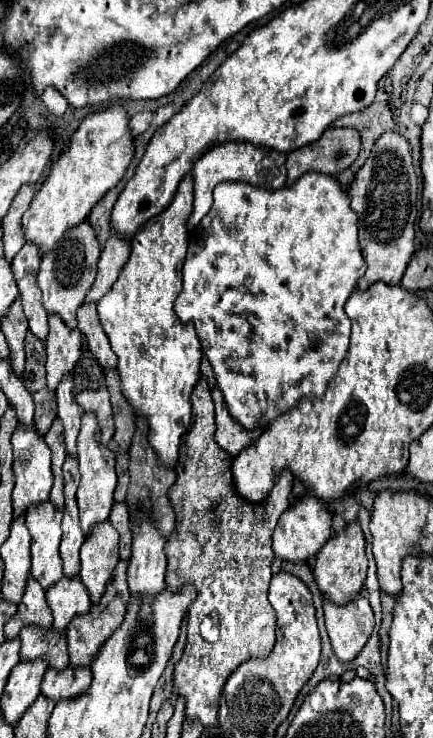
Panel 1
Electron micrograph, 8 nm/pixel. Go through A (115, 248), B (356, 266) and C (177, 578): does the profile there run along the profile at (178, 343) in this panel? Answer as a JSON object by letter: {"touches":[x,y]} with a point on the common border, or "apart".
{"A":{"touches":[119,270]},"B":{"touches":[180,293]},"C":{"touches":[190,421]}}

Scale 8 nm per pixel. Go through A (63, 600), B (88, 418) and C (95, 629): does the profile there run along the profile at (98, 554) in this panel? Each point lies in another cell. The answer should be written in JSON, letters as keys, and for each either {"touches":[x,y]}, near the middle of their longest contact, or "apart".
{"A":{"touches":[86,588]},"B":{"touches":[95,525]},"C":{"touches":[107,582]}}

